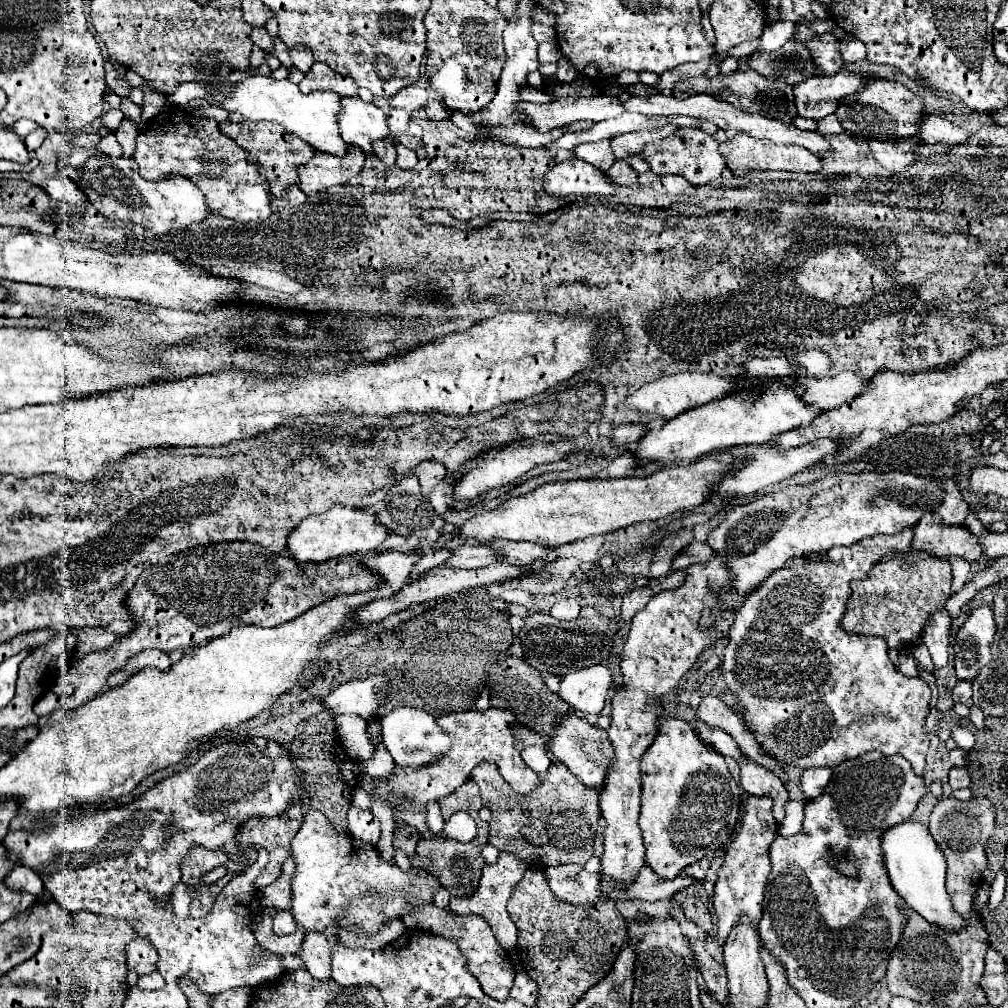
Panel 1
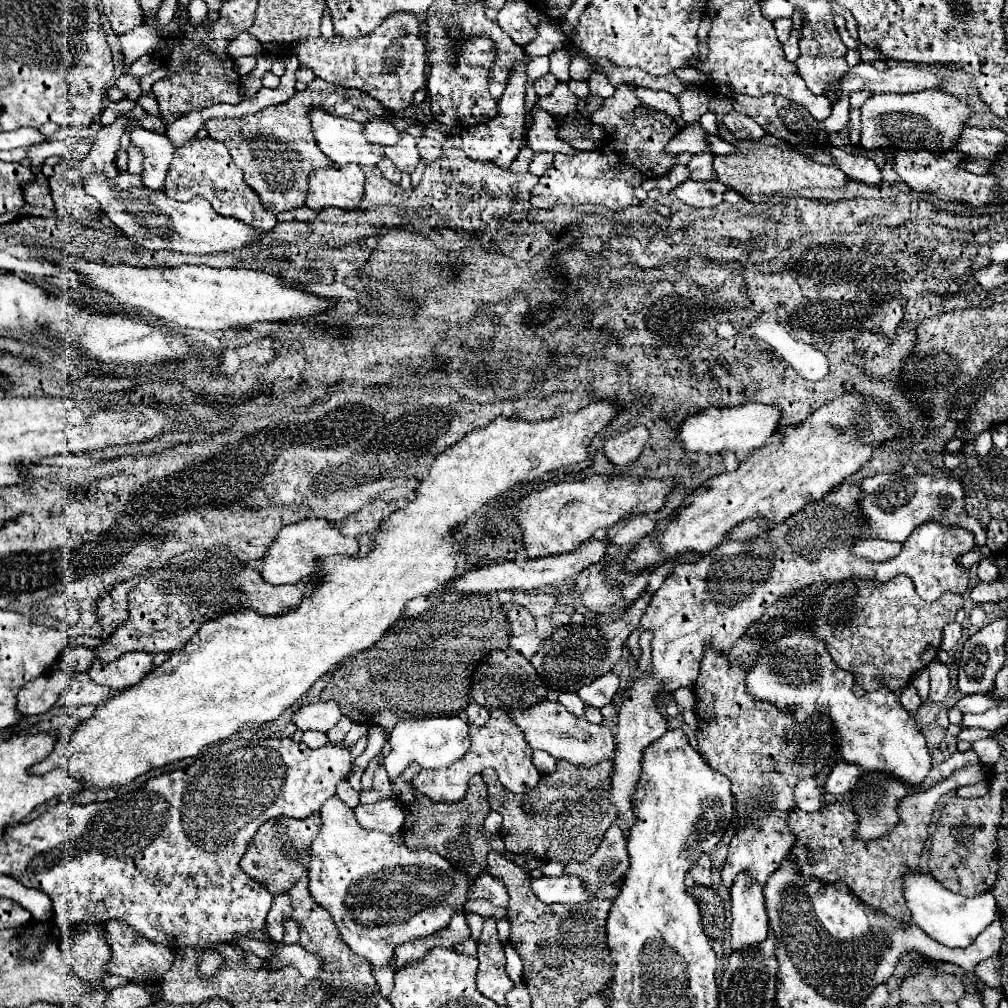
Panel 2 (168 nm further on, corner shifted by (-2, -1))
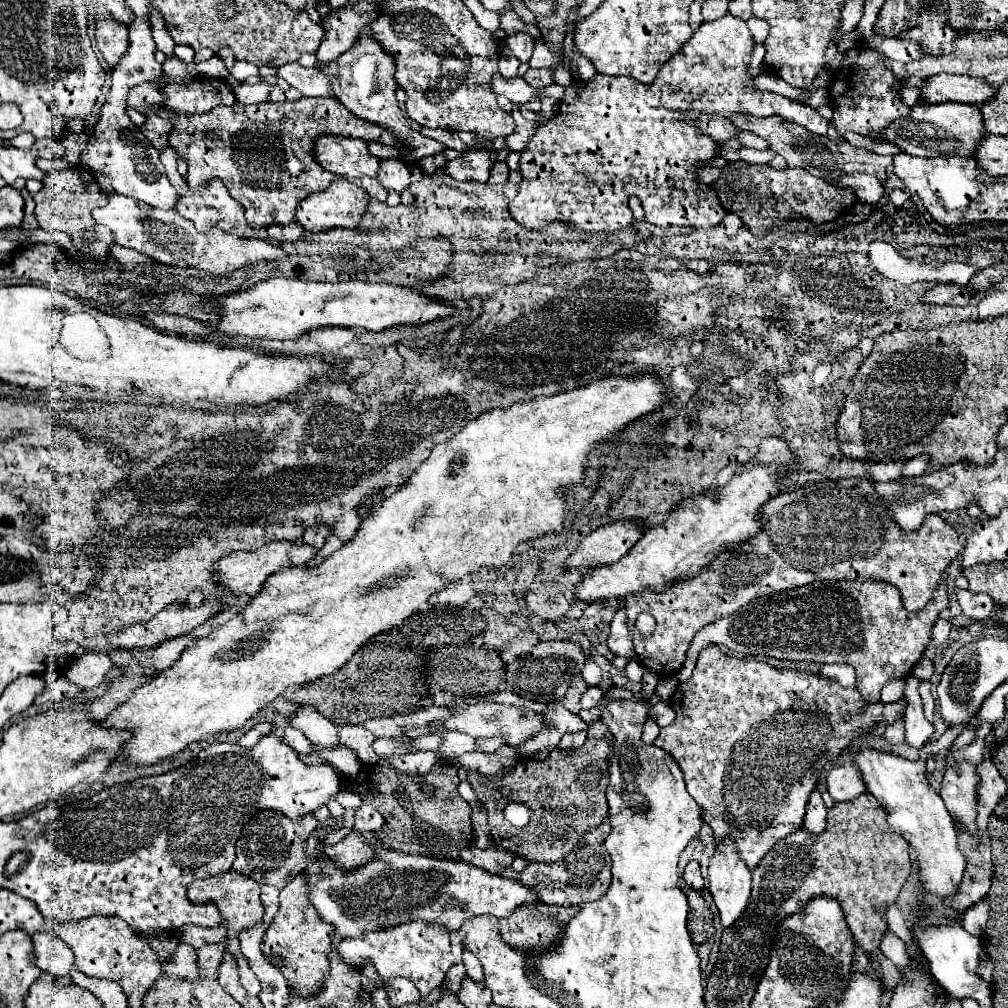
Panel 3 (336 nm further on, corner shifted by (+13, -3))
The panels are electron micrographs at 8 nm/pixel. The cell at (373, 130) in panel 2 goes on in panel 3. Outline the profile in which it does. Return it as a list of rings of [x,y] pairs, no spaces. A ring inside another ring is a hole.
[[[369,143],[369,151],[377,157],[377,159],[393,159],[393,157],[399,157],[395,147],[387,147],[387,145],[381,145],[381,143]]]

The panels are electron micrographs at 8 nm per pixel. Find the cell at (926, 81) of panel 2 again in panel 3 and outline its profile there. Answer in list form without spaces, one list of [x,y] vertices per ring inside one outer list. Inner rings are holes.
[[[933,75],[925,79],[923,97],[929,103],[967,103],[967,105],[983,105],[985,101],[993,99],[997,95],[997,87],[989,85],[981,77],[969,77],[969,75]]]

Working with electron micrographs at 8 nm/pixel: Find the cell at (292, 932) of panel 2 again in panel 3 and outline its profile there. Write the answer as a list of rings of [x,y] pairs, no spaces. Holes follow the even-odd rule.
[[[301,873],[289,885],[285,885],[285,889],[281,889],[279,911],[263,935],[261,953],[265,957],[277,955],[285,959],[287,963],[271,963],[271,965],[283,971],[287,985],[297,995],[311,997],[325,985],[325,979],[329,975],[329,951],[333,947],[333,935],[335,935],[333,925],[323,923],[313,903],[309,903],[309,885],[305,883],[305,873]]]

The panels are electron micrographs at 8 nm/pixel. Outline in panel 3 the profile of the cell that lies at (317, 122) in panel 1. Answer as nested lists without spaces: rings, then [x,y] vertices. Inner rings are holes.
[[[337,135],[319,137],[315,143],[315,159],[317,163],[341,177],[377,177],[379,159],[373,157],[363,139],[349,139]]]

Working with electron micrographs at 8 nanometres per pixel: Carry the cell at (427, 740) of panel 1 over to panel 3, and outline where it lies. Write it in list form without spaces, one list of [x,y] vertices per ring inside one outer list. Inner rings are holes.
[[[433,721],[433,725],[439,729],[437,733],[443,737],[443,745],[437,749],[441,753],[443,759],[447,757],[459,757],[467,751],[477,751],[475,749],[475,737],[465,735],[465,733],[457,733],[457,731],[443,731],[441,723]]]

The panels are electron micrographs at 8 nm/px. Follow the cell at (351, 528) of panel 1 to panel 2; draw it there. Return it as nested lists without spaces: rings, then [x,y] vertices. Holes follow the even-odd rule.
[[[304,519],[294,525],[282,527],[282,531],[276,535],[274,543],[266,551],[260,571],[262,577],[272,585],[284,585],[284,583],[298,583],[306,577],[316,575],[316,569],[320,569],[320,561],[330,555],[358,555],[358,539],[348,539],[340,533],[336,525],[332,525],[326,519]]]

